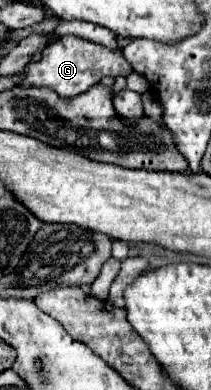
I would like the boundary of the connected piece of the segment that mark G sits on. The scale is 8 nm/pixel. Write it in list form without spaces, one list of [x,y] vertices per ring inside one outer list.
[[[62,36],[58,38],[54,44],[48,44],[42,52],[42,60],[40,62],[30,62],[28,64],[28,74],[22,80],[22,84],[18,84],[20,88],[30,88],[30,86],[46,86],[56,90],[60,96],[78,96],[82,92],[86,92],[88,88],[92,88],[94,84],[98,84],[104,76],[128,76],[132,72],[130,64],[126,62],[126,58],[122,56],[122,50],[108,50],[106,46],[94,44],[90,40],[78,38],[78,36]]]

